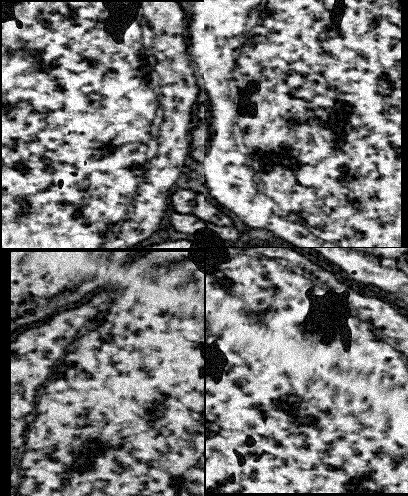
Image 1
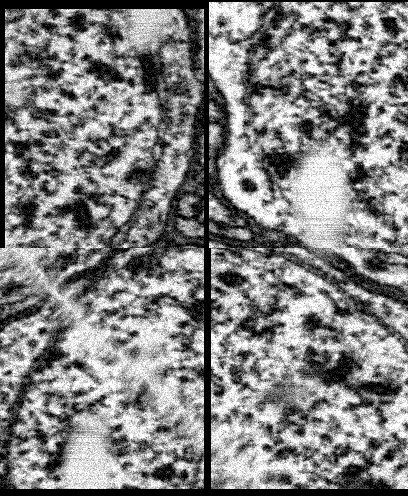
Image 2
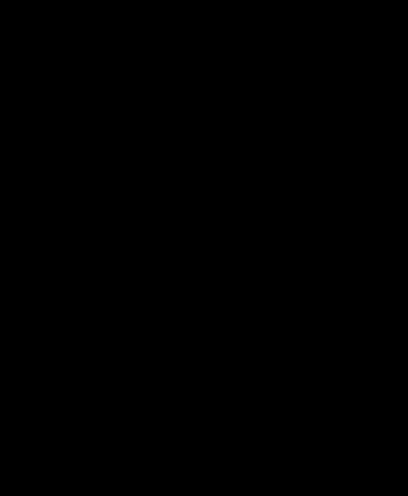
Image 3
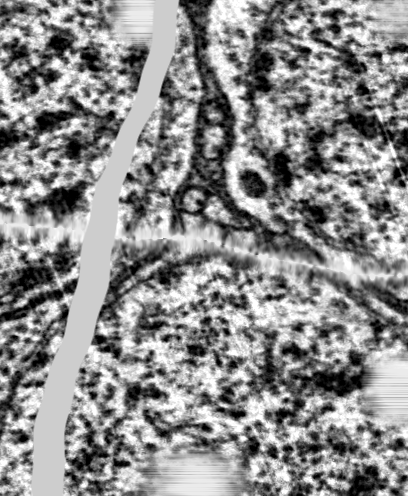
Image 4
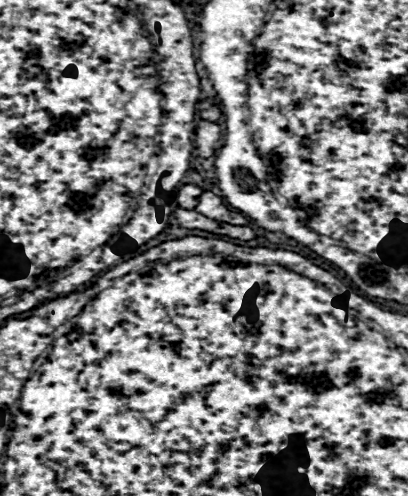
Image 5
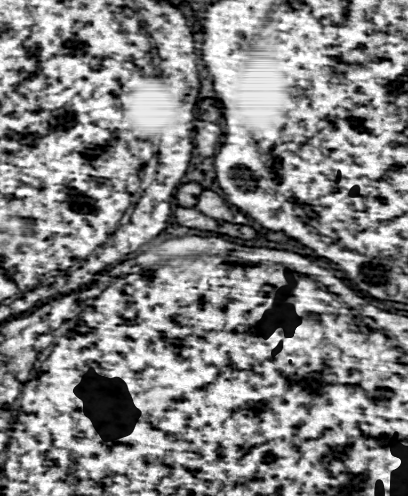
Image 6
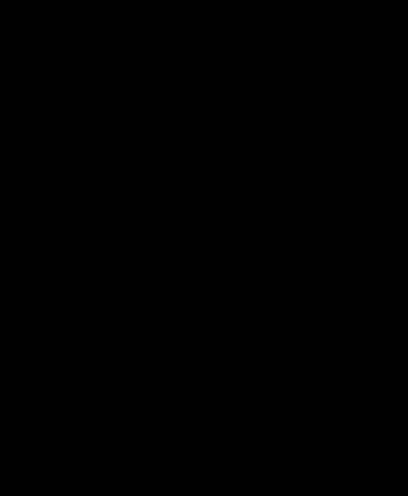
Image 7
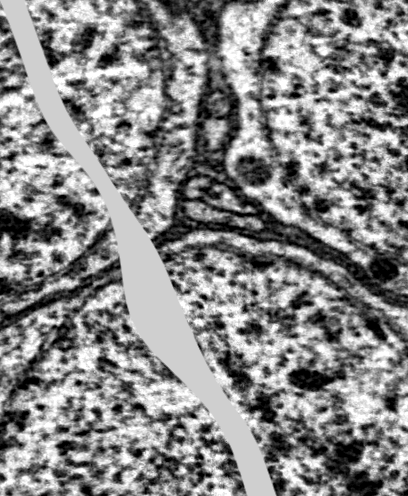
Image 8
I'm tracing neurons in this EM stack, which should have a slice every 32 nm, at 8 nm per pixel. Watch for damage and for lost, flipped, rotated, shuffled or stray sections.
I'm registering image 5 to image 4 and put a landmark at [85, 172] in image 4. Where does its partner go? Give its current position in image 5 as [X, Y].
[102, 175]

